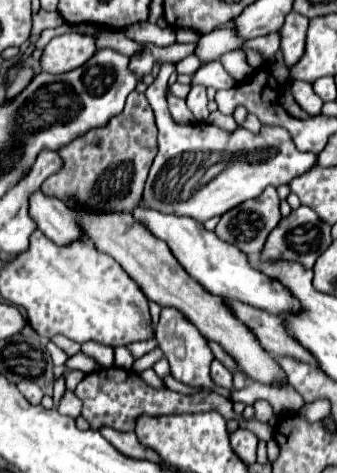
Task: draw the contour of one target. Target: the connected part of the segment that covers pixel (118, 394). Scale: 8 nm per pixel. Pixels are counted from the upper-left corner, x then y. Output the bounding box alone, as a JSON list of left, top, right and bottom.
[74,368,273,441]

